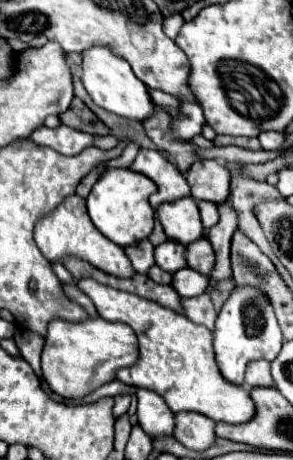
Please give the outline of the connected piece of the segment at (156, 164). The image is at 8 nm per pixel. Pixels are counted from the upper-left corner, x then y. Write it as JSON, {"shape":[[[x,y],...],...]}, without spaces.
{"shape":[[[139,149],[135,161],[131,163],[131,169],[137,171],[137,173],[147,175],[157,185],[157,191],[149,199],[153,209],[159,207],[165,201],[173,201],[173,199],[189,195],[187,179],[159,151]]]}

